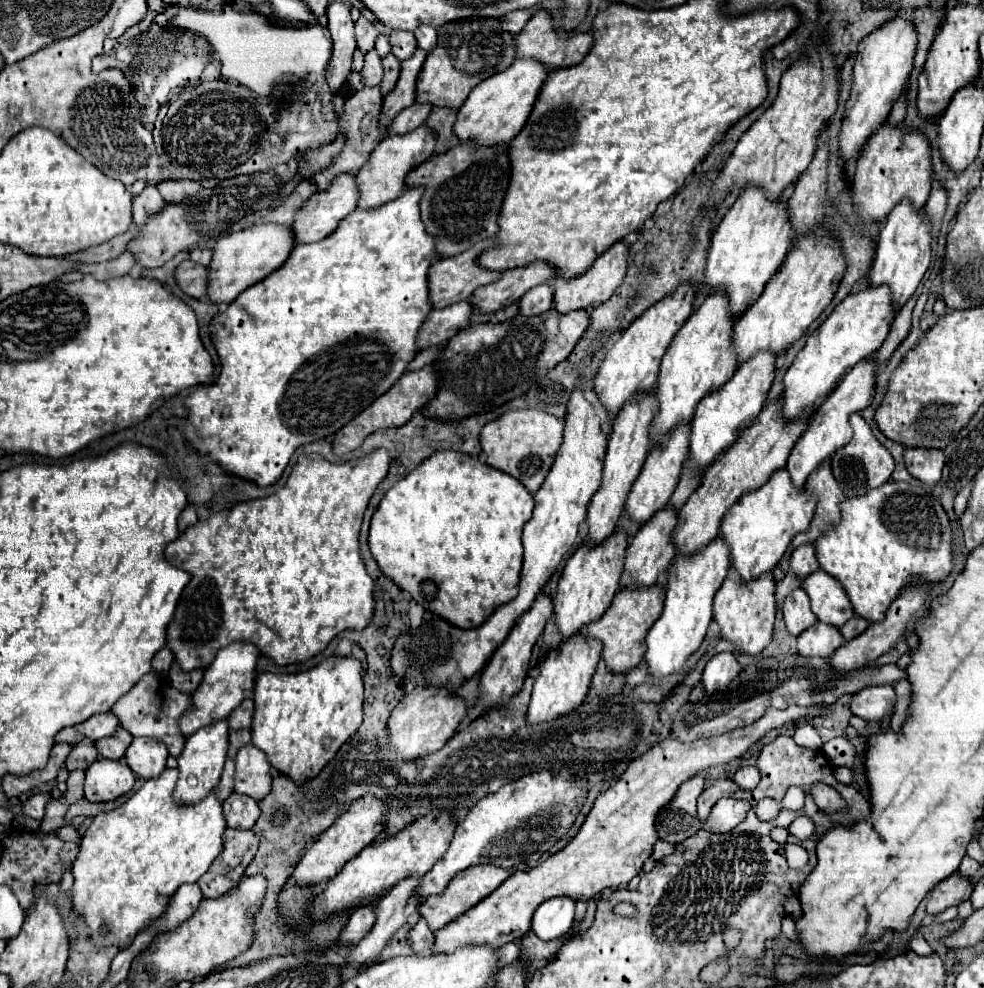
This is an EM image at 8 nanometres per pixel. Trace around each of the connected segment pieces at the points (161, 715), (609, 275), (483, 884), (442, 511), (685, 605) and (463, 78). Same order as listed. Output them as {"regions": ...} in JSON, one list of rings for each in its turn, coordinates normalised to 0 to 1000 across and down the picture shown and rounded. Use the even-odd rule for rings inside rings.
{"regions":[[[[159,679],[148,681],[128,703],[124,703],[116,716],[114,722],[122,728],[122,734],[130,738],[136,746],[154,746],[171,754],[173,764],[181,766],[187,758],[189,746],[183,740],[183,726],[195,716],[195,705],[191,701],[185,701],[177,697],[169,687],[165,687]]],[[[626,244],[620,252],[616,252],[610,260],[606,260],[606,264],[598,270],[598,276],[573,282],[573,280],[565,280],[561,284],[563,290],[563,313],[569,317],[577,317],[583,313],[598,313],[598,311],[606,311],[614,305],[618,305],[618,301],[624,297],[624,293],[632,286],[632,282],[636,280],[636,272],[638,272],[638,258],[640,258],[640,246],[636,244]]],[[[482,876],[476,878],[472,884],[465,884],[461,888],[461,892],[455,896],[455,900],[449,906],[443,908],[435,908],[431,912],[431,916],[427,916],[427,926],[433,930],[433,934],[437,936],[439,942],[445,942],[449,938],[453,938],[455,934],[459,934],[463,928],[472,926],[476,920],[480,920],[486,912],[490,912],[492,908],[496,908],[502,900],[506,900],[508,894],[512,894],[512,890],[516,890],[526,878],[520,880],[512,880],[506,876]]],[[[447,456],[439,463],[435,463],[431,469],[427,469],[421,477],[417,477],[411,485],[407,485],[386,507],[382,519],[378,521],[376,527],[376,558],[380,562],[380,566],[384,568],[386,576],[390,578],[390,582],[394,586],[398,586],[407,596],[413,596],[419,606],[429,612],[431,616],[437,616],[439,620],[445,620],[447,624],[451,624],[453,629],[457,629],[459,633],[467,633],[472,637],[482,637],[484,633],[490,633],[504,614],[520,608],[526,600],[526,586],[528,586],[528,576],[530,576],[530,533],[535,531],[535,527],[541,523],[541,515],[543,515],[543,503],[541,499],[528,489],[524,487],[520,481],[516,483],[516,479],[510,479],[498,471],[492,471],[486,467],[486,463],[474,461],[474,459],[465,459],[465,456]]],[[[732,544],[711,560],[711,564],[699,564],[699,568],[683,568],[679,576],[677,606],[671,627],[657,643],[654,669],[659,673],[659,685],[673,689],[695,677],[695,671],[715,649],[717,637],[724,629],[724,608],[740,580],[740,556],[732,552]]],[[[480,17],[453,23],[445,29],[445,46],[439,50],[429,66],[429,74],[423,86],[425,102],[435,102],[445,108],[465,110],[478,92],[494,78],[508,74],[524,60],[524,39],[512,31],[508,19]]]]}

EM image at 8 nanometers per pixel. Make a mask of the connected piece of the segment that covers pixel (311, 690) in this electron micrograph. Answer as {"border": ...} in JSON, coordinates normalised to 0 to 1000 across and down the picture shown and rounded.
{"border":[[[333,665],[329,671],[301,683],[278,683],[264,681],[258,695],[258,730],[256,730],[256,752],[272,762],[272,770],[285,782],[309,790],[321,786],[325,778],[341,764],[341,760],[358,746],[368,732],[368,671],[360,665]]]}

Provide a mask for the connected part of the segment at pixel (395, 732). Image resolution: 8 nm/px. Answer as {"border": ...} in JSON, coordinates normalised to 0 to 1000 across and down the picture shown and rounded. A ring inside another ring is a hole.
{"border":[[[423,697],[423,701],[413,701],[400,716],[394,728],[394,758],[407,764],[409,770],[423,770],[451,756],[451,752],[461,744],[467,730],[474,726],[476,716],[465,705],[451,705],[451,701],[439,701],[439,697]]]}

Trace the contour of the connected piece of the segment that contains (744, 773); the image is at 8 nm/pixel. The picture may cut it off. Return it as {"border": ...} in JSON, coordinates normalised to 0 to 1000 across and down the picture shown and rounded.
{"border":[[[752,776],[746,784],[744,784],[744,790],[752,797],[752,799],[756,799],[756,801],[762,801],[762,799],[766,799],[768,795],[770,795],[770,790],[772,790],[772,782],[770,782],[770,778],[768,776]]]}

